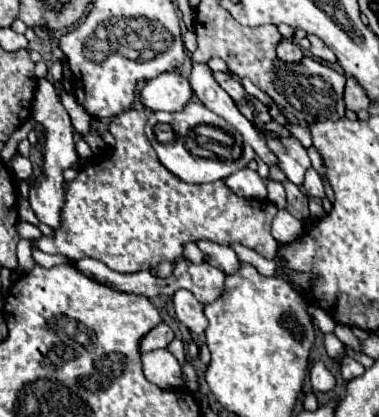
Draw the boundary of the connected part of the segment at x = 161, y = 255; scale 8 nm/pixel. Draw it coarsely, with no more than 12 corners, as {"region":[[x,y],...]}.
{"region":[[146,112],[66,184],[44,254],[132,274],[192,240],[272,260],[278,208],[166,170]]}

